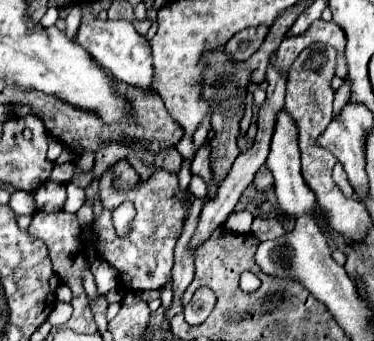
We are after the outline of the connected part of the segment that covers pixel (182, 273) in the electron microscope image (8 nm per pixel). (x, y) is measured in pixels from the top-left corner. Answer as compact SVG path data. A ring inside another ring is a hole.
M206 194L204 198L196 198L192 208L190 208L190 216L184 224L184 232L178 240L178 248L176 248L176 256L174 256L174 268L172 268L172 288L174 288L174 304L172 308L168 310L168 318L172 318L174 314L178 314L182 310L182 304L180 304L180 296L182 292L186 290L186 286L192 282L192 276L194 276L194 254L196 250L190 248L190 240L196 232L196 224L198 224L198 216L200 216L200 210L204 206L204 202L208 200L210 196Z

